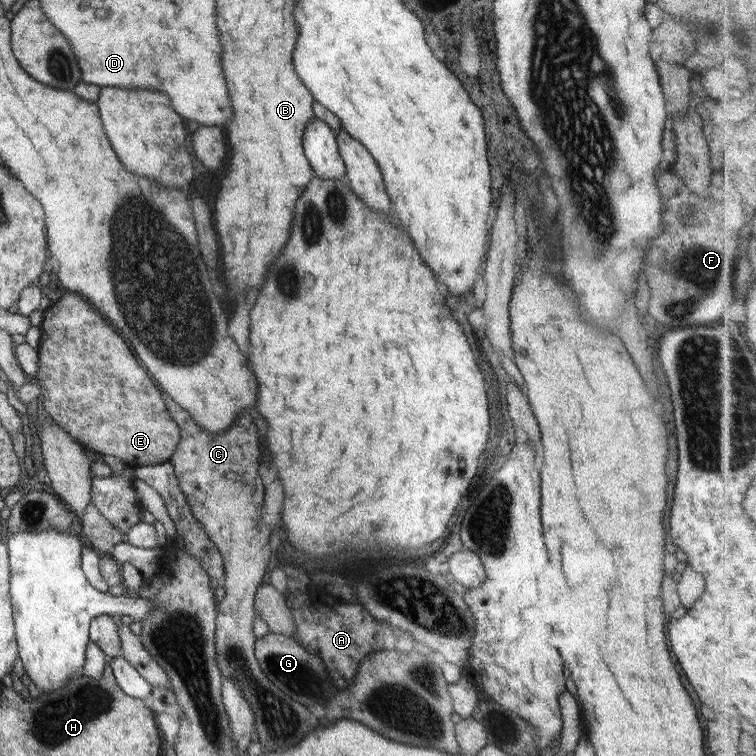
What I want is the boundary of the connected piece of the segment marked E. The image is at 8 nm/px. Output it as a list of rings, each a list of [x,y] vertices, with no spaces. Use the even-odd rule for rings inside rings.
[[[67,292],[43,310],[39,328],[42,335],[36,351],[38,367],[31,381],[42,388],[42,405],[47,418],[57,423],[83,449],[116,456],[133,469],[168,461],[179,442],[178,426],[165,410],[156,383],[108,321],[82,297]]]

